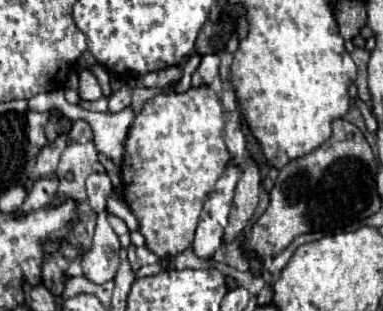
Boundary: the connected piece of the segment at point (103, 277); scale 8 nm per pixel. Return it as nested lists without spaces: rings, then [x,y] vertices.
[[[101,212],[97,216],[93,246],[81,258],[83,274],[97,284],[113,280],[115,272],[119,268],[119,248],[121,248],[119,236],[111,228],[107,214]]]

